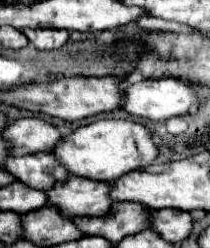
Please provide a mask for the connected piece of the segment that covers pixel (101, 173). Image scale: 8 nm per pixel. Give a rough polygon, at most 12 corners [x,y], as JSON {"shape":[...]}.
{"shape":[[100,119],[54,155],[72,175],[116,181],[152,165],[152,131]]}

